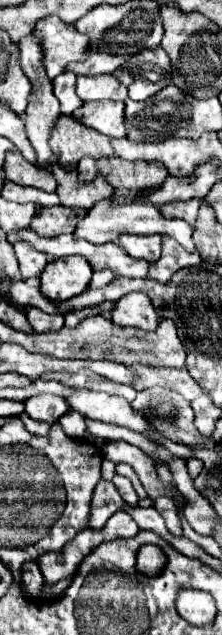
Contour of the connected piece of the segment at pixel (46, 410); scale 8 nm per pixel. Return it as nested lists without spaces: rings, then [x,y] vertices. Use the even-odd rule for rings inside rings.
[[[35,395],[25,401],[25,413],[35,421],[57,421],[63,413],[69,411],[65,399],[59,395]]]

